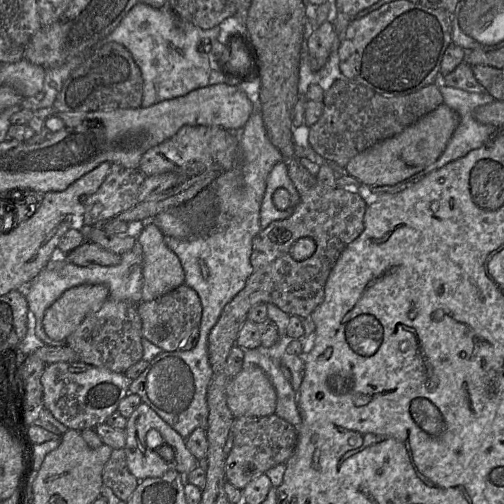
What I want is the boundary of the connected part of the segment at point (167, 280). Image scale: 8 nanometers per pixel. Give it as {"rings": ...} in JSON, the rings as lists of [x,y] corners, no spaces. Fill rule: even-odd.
{"rings":[[[152,222],[140,224],[140,230],[136,237],[137,243],[143,252],[143,286],[142,301],[152,301],[184,284],[184,271],[178,257],[172,252],[164,241],[164,235]]]}

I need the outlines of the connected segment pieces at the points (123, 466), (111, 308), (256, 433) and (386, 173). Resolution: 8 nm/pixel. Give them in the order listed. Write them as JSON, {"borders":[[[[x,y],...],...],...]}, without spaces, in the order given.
{"borders":[[[[124,448],[112,450],[110,458],[103,468],[102,482],[125,502],[136,489],[140,481],[132,475],[127,467]]],[[[109,297],[100,310],[88,315],[78,328],[66,339],[66,345],[78,355],[79,361],[105,368],[112,372],[125,373],[142,359],[142,321],[138,305]]],[[[275,414],[234,418],[230,432],[233,434],[233,447],[226,457],[225,478],[240,490],[267,470],[285,464],[293,455],[298,440],[298,428]]],[[[443,103],[401,133],[382,140],[354,156],[345,169],[348,175],[356,178],[361,185],[378,187],[400,183],[438,160],[459,122],[459,114]]]]}

